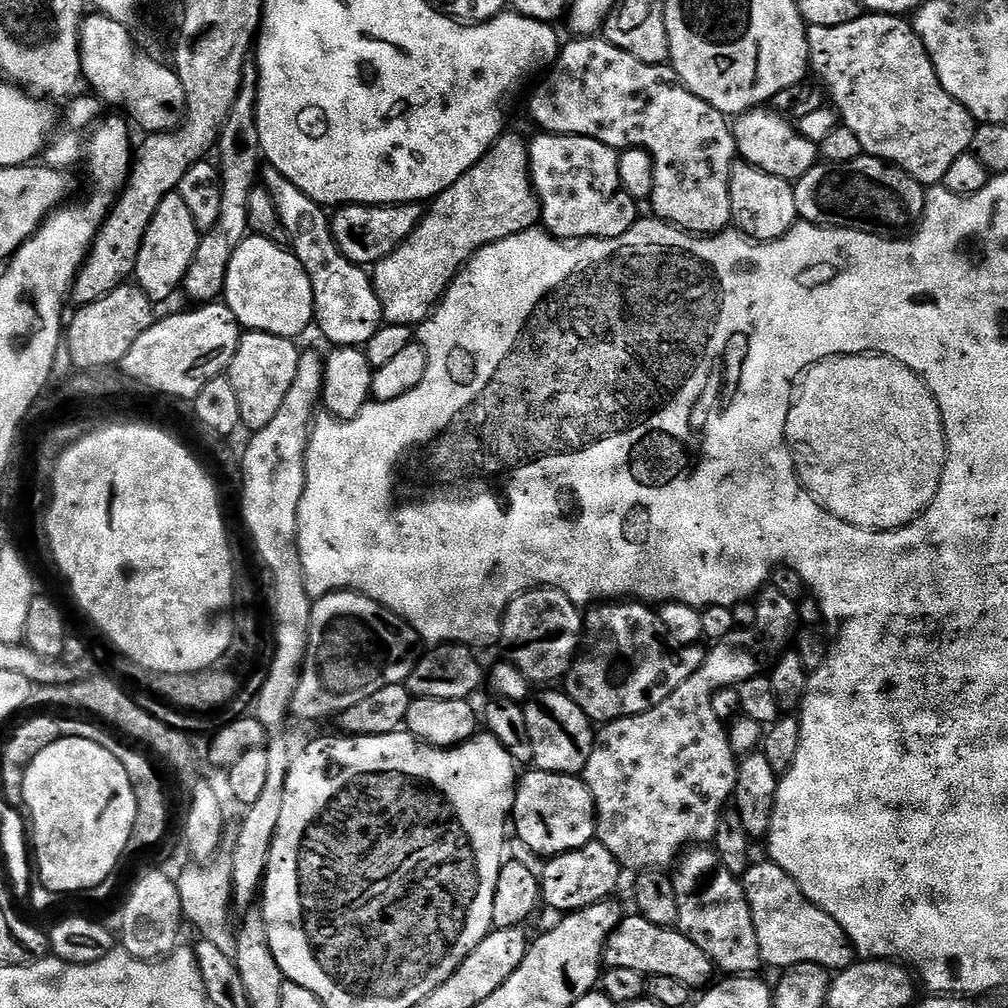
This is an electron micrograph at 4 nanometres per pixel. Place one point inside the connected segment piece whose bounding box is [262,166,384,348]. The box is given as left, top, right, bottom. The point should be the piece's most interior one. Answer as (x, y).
(348, 313)

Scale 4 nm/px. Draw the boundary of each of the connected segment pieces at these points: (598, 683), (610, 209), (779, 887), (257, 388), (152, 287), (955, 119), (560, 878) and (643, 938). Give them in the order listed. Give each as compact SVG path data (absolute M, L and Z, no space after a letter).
M604 602L589 607L584 616L582 647L568 671L566 691L593 722L641 716L670 698L702 666L705 655L700 644L673 648L665 643L659 615L647 603Z
M536 134L528 145L528 169L540 199L543 231L557 240L618 238L636 225L638 202L622 186L620 152L585 136Z
M756 862L743 875L742 883L758 934L760 959L767 967L769 964L775 970L783 970L795 964L817 964L835 974L853 964L854 949L842 926L826 910L811 904L786 870L771 862Z
M245 331L238 342L238 350L234 358L229 362L226 375L230 386L234 386L234 394L238 394L238 410L240 411L240 422L245 429L255 430L266 426L274 419L274 414L278 414L282 402L286 399L286 394L290 386L294 386L294 374L298 374L298 358L301 349L296 348L297 341L286 336L275 336L265 332Z
M179 191L166 194L150 218L146 238L142 238L142 250L138 250L138 262L134 273L135 283L153 302L168 300L184 283L186 270L194 262L194 254L200 245L201 233L194 226L194 217L186 202L182 202Z
M862 14L854 22L846 22L846 26L811 26L808 28L808 63L811 71L816 72L815 79L822 85L831 107L838 113L843 127L854 130L854 135L858 142L862 142L865 153L869 156L877 156L879 160L884 160L887 164L892 164L895 168L900 168L906 174L910 174L915 180L925 186L939 185L946 178L946 170L954 166L954 162L959 156L965 155L971 149L972 139L976 133L978 122L940 84L938 74L930 62L930 54L926 54L926 46L918 38L918 34L913 30L911 23L904 16L885 16L883 14Z
M598 842L582 846L573 852L564 852L543 861L544 869L539 869L540 894L545 905L549 904L559 914L577 912L613 895L612 891L620 884L622 865L619 860Z
M639 914L625 915L617 928L612 931L604 947L605 969L621 968L622 970L638 970L646 978L661 976L662 978L678 978L689 990L703 989L713 983L714 965L710 957L694 946L690 938L686 938L676 928L654 926L654 922L646 922Z

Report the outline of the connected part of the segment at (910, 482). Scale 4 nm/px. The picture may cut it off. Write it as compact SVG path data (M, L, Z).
M879 354L832 356L829 360L810 365L803 376L792 385L790 414L786 414L786 438L788 449L792 452L792 461L796 464L796 474L804 489L830 514L850 526L864 528L867 532L895 532L898 528L906 528L914 523L932 505L938 494L948 453L940 407L934 394L924 383L924 378L902 362Z

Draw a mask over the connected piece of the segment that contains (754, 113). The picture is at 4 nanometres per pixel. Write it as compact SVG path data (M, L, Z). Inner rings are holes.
M761 106L744 112L731 121L736 155L743 163L789 182L801 180L818 163L818 146L803 136L787 116Z

